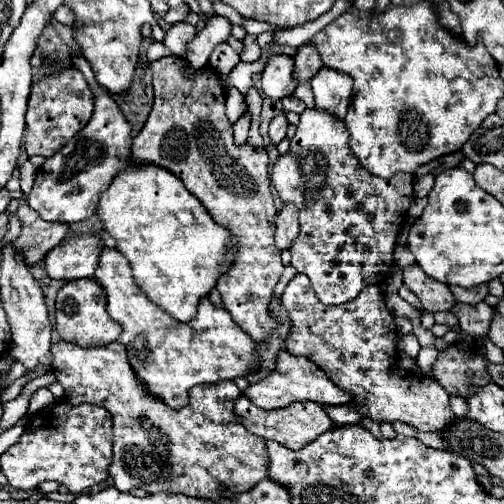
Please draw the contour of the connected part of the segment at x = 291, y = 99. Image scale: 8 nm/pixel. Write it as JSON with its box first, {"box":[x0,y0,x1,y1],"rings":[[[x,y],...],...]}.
{"box":[280,95,306,115],"rings":[[[293,95],[283,98],[280,100],[280,103],[283,110],[292,111],[299,115],[302,114],[306,108],[305,103]]]}

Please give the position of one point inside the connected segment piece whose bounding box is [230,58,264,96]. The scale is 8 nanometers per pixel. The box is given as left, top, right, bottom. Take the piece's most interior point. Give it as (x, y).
(241, 76)

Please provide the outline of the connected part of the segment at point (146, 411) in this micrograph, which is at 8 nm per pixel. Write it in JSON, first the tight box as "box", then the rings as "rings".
{"box":[52,342,268,500],"rings":[[[56,342],[52,344],[52,366],[54,366],[54,376],[56,380],[64,386],[64,392],[66,392],[66,400],[74,406],[78,404],[98,404],[98,406],[104,406],[112,418],[114,418],[114,460],[112,460],[112,466],[110,466],[110,476],[114,480],[114,488],[118,488],[120,492],[128,492],[132,488],[142,488],[146,490],[148,494],[156,494],[156,492],[170,492],[170,494],[186,494],[186,496],[194,496],[194,498],[210,498],[210,500],[220,500],[222,496],[230,498],[234,494],[240,494],[240,492],[248,492],[250,488],[256,486],[256,482],[260,480],[266,480],[268,478],[268,454],[264,452],[264,438],[256,436],[256,434],[250,434],[242,420],[236,416],[234,412],[234,402],[238,396],[240,396],[240,390],[234,382],[216,382],[216,384],[210,384],[210,386],[196,386],[192,392],[190,392],[190,404],[182,410],[170,410],[164,402],[160,402],[158,398],[150,396],[146,392],[144,386],[140,386],[140,382],[136,380],[136,374],[128,362],[128,356],[126,356],[126,348],[124,344],[120,342],[112,342],[108,346],[100,346],[100,348],[84,348],[84,346],[76,346],[72,342]]]}

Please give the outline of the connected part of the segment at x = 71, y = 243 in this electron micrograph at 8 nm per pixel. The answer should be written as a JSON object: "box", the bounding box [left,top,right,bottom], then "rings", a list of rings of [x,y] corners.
{"box":[46,234,104,280],"rings":[[[72,234],[62,240],[60,246],[56,246],[46,256],[46,270],[50,278],[62,278],[62,280],[76,280],[76,278],[92,278],[94,270],[98,268],[100,252],[104,250],[104,242],[96,234]]]}

